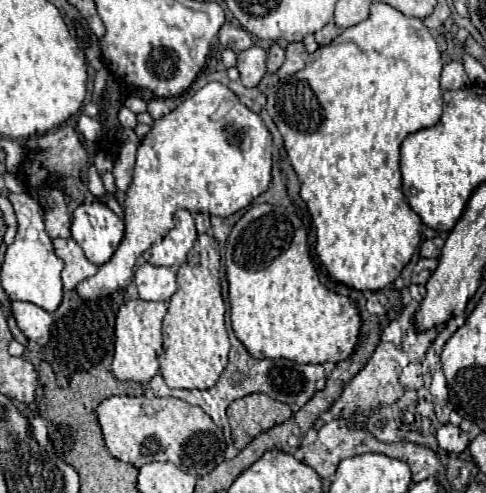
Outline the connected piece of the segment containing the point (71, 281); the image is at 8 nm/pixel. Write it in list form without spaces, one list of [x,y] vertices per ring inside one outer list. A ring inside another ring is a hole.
[[[53,239],[53,247],[55,247],[55,255],[65,261],[65,267],[61,271],[63,289],[73,291],[77,283],[97,273],[97,265],[93,265],[85,257],[83,249],[73,239]]]

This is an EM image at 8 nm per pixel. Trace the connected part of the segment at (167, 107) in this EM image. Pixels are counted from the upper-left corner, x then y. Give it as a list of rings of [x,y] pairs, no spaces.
[[[151,99],[151,101],[147,103],[147,111],[149,111],[149,115],[151,115],[153,119],[159,119],[159,117],[167,115],[173,107],[175,107],[175,105],[171,103],[171,99]]]

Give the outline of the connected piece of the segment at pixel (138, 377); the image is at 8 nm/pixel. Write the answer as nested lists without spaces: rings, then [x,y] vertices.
[[[143,299],[125,301],[115,319],[115,357],[111,371],[121,381],[147,383],[159,373],[159,353],[161,353],[161,321],[167,311],[165,303],[153,303]]]

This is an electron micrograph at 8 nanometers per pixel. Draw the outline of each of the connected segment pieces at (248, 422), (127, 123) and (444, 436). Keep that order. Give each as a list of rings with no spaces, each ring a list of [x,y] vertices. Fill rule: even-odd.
[[[247,395],[233,401],[227,409],[235,447],[241,451],[259,433],[285,423],[293,411],[289,405],[271,399],[269,395]]]
[[[125,106],[119,110],[118,119],[124,129],[134,129],[137,125],[136,114]]]
[[[443,425],[439,431],[437,431],[437,441],[439,441],[439,447],[445,449],[447,453],[461,453],[467,449],[469,445],[469,437],[467,433],[463,433],[459,427],[455,425]]]

